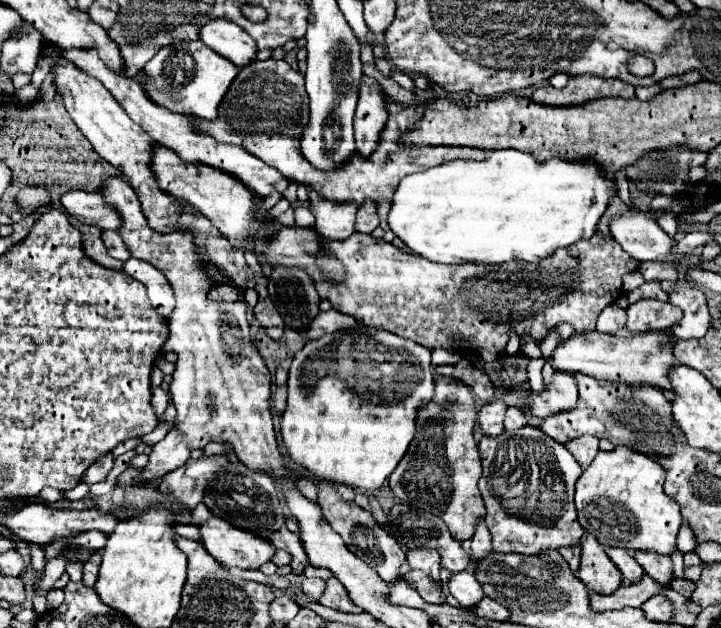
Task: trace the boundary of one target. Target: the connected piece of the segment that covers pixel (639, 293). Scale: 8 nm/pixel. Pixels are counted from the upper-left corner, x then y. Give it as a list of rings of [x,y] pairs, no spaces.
[[[650,280],[650,282],[644,282],[640,288],[626,292],[628,306],[632,306],[632,302],[638,302],[642,298],[658,298],[658,300],[668,302],[668,294],[662,290],[662,280]]]

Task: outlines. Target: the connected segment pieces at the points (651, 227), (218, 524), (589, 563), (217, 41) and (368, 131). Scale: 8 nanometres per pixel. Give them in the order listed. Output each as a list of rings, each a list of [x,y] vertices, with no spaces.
[[[644,212],[612,218],[610,230],[614,240],[636,260],[666,260],[674,256],[676,240],[646,218]]]
[[[216,516],[200,526],[200,534],[206,550],[222,566],[260,570],[260,566],[272,560],[272,556],[276,554],[274,544],[266,542],[266,538],[230,526],[226,520]]]
[[[590,536],[582,538],[582,560],[578,578],[584,580],[588,590],[598,594],[612,594],[622,584],[622,574],[618,574],[614,562],[606,558],[600,542]]]
[[[210,18],[200,26],[200,40],[214,52],[230,58],[236,66],[246,66],[256,56],[254,40],[228,18]]]
[[[364,76],[360,86],[360,100],[356,106],[356,116],[354,116],[356,150],[362,156],[370,156],[376,150],[378,136],[386,120],[388,116],[386,116],[382,88],[374,78]]]

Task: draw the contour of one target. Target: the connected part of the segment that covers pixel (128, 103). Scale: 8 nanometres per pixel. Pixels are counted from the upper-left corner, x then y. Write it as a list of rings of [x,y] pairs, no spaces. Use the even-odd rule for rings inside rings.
[[[70,50],[70,52],[62,54],[62,56],[66,60],[70,60],[72,64],[76,64],[78,68],[82,68],[84,72],[92,74],[94,78],[98,78],[110,90],[110,94],[122,104],[122,108],[128,112],[128,116],[150,134],[150,138],[154,138],[156,142],[160,142],[160,144],[176,150],[182,160],[208,164],[208,166],[220,168],[220,170],[224,170],[228,174],[234,174],[248,188],[256,190],[260,196],[270,196],[272,190],[278,190],[278,192],[284,194],[286,188],[290,186],[290,182],[284,176],[280,176],[278,170],[274,170],[272,166],[266,166],[262,160],[258,160],[250,152],[246,152],[246,150],[242,150],[238,146],[232,146],[232,144],[216,142],[210,136],[200,136],[200,134],[194,132],[194,128],[190,126],[190,120],[186,116],[182,116],[182,114],[170,114],[170,110],[162,110],[162,106],[154,106],[154,102],[150,102],[150,98],[146,98],[146,94],[142,94],[142,86],[134,78],[122,78],[122,76],[116,76],[114,72],[110,72],[102,64],[102,60],[98,58],[98,54],[94,50]]]

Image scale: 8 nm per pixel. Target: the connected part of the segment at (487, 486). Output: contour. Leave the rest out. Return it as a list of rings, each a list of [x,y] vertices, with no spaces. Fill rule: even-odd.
[[[526,424],[514,432],[502,432],[498,438],[482,436],[478,448],[484,468],[478,488],[486,504],[486,524],[494,550],[538,554],[546,548],[580,542],[584,530],[576,518],[574,484],[582,468],[566,446]]]

